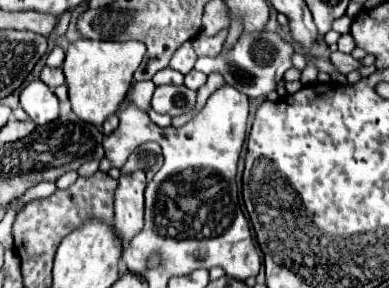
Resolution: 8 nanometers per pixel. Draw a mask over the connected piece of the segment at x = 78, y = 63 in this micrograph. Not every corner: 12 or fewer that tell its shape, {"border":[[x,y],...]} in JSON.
{"border":[[68,47],[72,111],[100,127],[126,97],[146,47]]}

